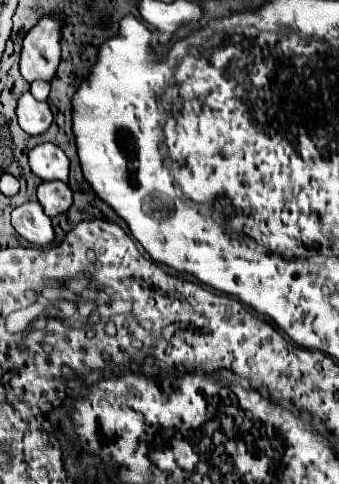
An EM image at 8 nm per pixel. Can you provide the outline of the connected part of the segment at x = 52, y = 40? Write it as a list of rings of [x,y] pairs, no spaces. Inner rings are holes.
[[[45,16],[23,38],[21,74],[27,82],[33,82],[33,80],[49,82],[55,76],[55,70],[61,60],[59,30],[61,30],[61,18]]]

